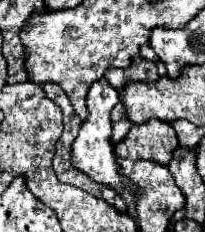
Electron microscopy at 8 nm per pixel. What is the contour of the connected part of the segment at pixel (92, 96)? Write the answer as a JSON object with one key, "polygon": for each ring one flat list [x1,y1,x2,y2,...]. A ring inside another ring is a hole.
{"polygon":[[99,80,91,86,89,94,87,94,87,108,89,108,89,118,83,122,79,136,75,138,73,146,71,146,71,164,85,172,91,180,101,182,109,188,115,188,119,194,121,192,137,192,135,186,131,186,129,180,125,180,125,176,119,172,119,164,113,152,113,144,111,144,111,108,119,102,117,100,117,90,111,88,111,84,107,84,107,80]]}

